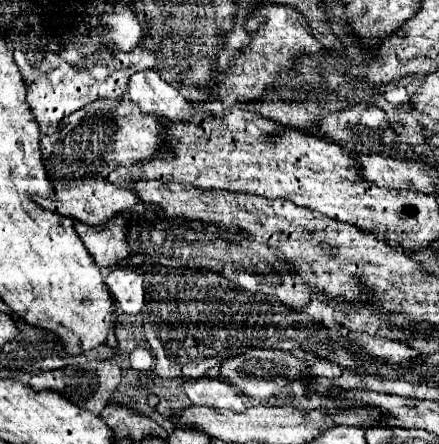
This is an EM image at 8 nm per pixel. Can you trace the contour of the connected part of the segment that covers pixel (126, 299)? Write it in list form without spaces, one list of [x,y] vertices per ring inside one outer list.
[[[115,268],[105,276],[105,284],[109,286],[119,310],[123,310],[125,314],[141,312],[145,302],[145,288],[137,272]]]

